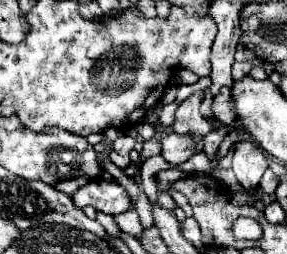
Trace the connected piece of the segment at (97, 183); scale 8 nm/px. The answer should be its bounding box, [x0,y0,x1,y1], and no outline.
[71,178,131,216]

